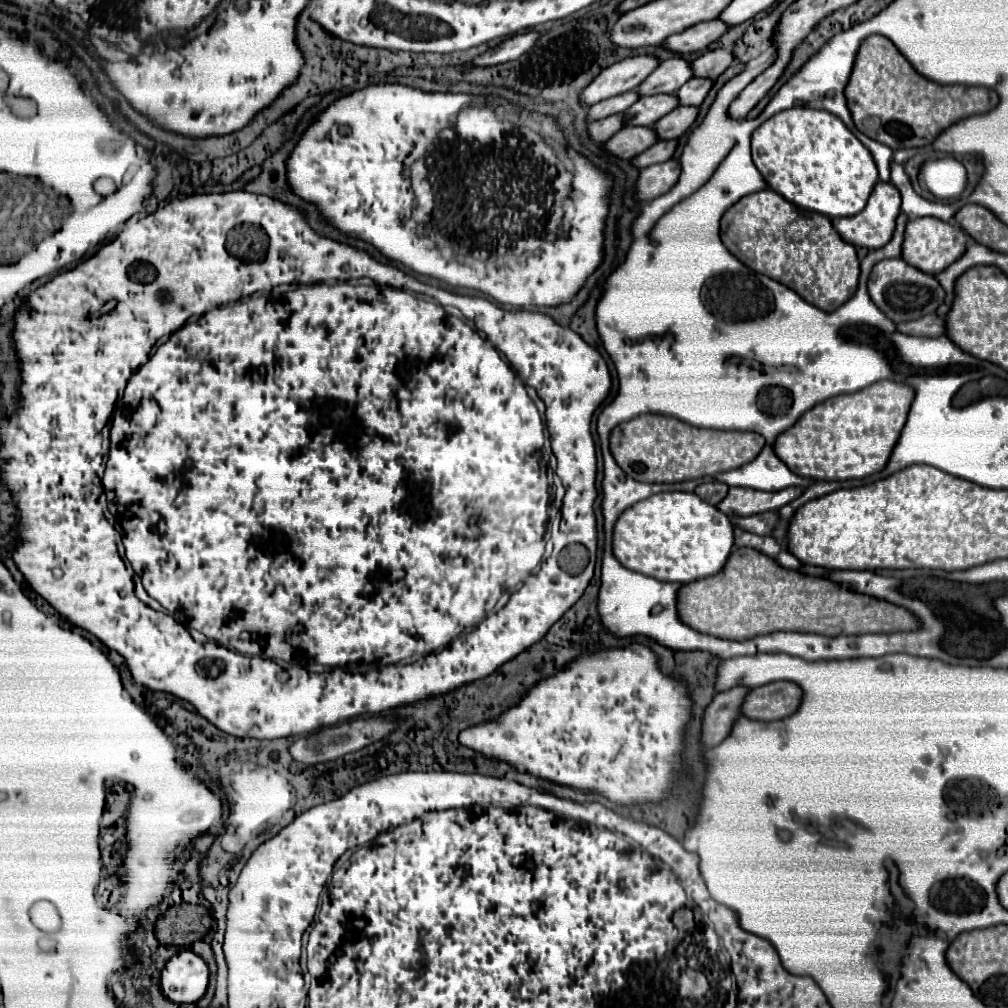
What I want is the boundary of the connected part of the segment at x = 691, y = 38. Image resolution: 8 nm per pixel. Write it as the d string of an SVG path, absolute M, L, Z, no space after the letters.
M714 18L708 22L700 22L680 34L672 34L668 40L664 40L664 48L678 54L678 56L686 56L686 54L694 54L700 52L704 48L708 48L712 42L716 42L724 32L728 30L728 26Z

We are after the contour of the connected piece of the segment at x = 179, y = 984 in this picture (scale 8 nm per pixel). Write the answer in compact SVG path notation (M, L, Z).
M192 950L174 954L160 972L160 990L172 1002L198 1002L208 988L208 966Z

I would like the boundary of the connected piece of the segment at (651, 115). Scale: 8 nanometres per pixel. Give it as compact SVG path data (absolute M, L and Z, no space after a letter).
M674 94L644 96L624 112L626 126L652 126L656 120L678 108L678 98Z

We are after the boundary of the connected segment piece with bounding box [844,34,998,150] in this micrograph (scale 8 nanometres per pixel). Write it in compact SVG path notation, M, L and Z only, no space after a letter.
M880 34L862 40L844 96L856 128L892 150L926 146L954 122L974 114L984 114L998 104L998 94L990 88L940 86L926 80L910 66L896 46Z

